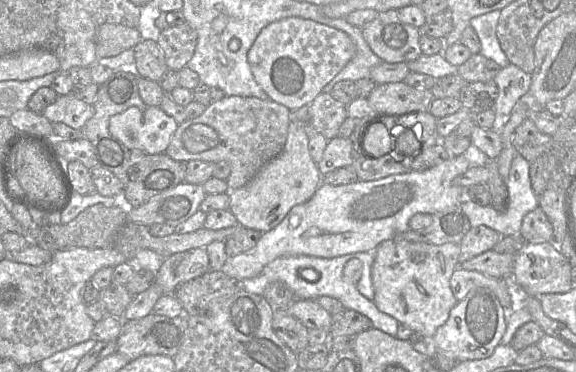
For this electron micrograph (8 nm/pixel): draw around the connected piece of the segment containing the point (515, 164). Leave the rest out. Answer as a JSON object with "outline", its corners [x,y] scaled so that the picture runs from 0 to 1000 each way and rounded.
{"outline":[[[896,414],[889,430],[882,484],[878,489],[884,540],[875,567],[863,567],[852,554],[833,554],[807,532],[799,554],[811,578],[818,608],[849,610],[863,621],[872,637],[901,632],[911,578],[936,554],[936,530],[929,524],[924,508],[918,460],[920,435],[903,414]]]}

